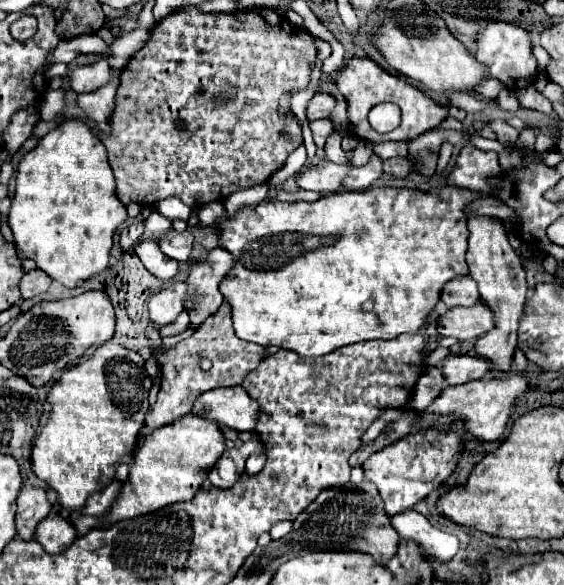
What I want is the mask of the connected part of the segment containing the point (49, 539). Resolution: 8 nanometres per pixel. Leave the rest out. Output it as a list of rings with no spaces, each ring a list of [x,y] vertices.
[[[47,517],[39,523],[35,539],[43,545],[47,553],[59,555],[73,545],[73,541],[77,539],[77,531],[69,521],[63,521],[61,517]]]

